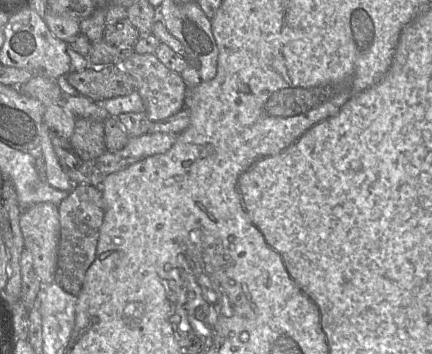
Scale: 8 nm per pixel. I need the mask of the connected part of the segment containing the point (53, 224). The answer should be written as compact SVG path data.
M42 202L23 210L19 218L24 248L33 256L33 268L42 285L54 282L60 236L56 205Z

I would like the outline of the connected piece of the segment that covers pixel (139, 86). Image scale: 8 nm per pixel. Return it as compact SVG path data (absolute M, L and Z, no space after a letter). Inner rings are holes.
M133 53L120 63L121 68L134 80L135 89L142 98L145 114L151 122L164 120L184 108L186 86L180 74L168 69L155 53Z

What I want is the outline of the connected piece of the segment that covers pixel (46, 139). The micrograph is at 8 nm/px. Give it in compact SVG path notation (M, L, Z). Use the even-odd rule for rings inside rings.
M42 121L40 127L40 147L37 154L42 159L43 177L53 188L70 192L74 187L62 169L51 142L50 129Z

